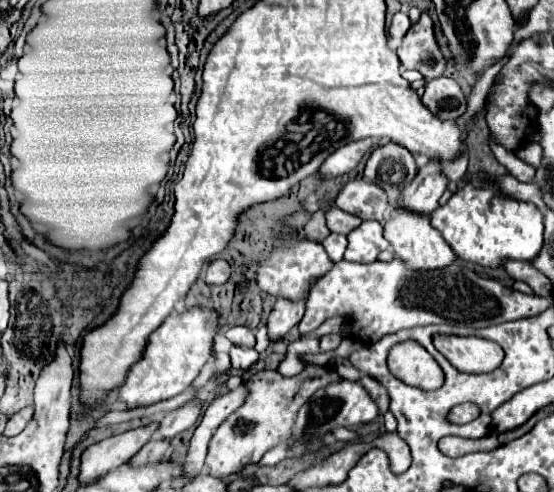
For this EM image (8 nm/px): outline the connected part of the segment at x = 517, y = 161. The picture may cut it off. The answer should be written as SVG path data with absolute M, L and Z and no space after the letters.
M491 142L491 150L495 154L495 158L499 160L499 164L503 164L511 176L515 176L517 180L521 182L531 182L533 176L535 176L535 168L527 162L523 162L521 158L517 158L517 154L509 152L509 150L503 150L503 146L499 144L493 144Z

